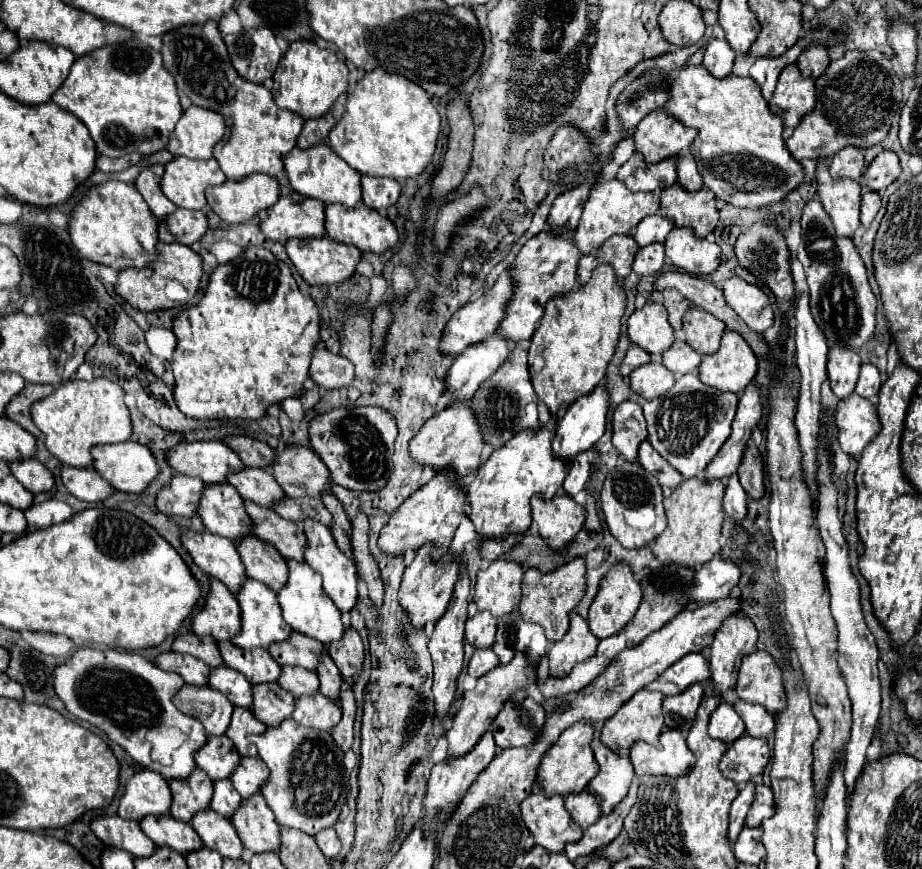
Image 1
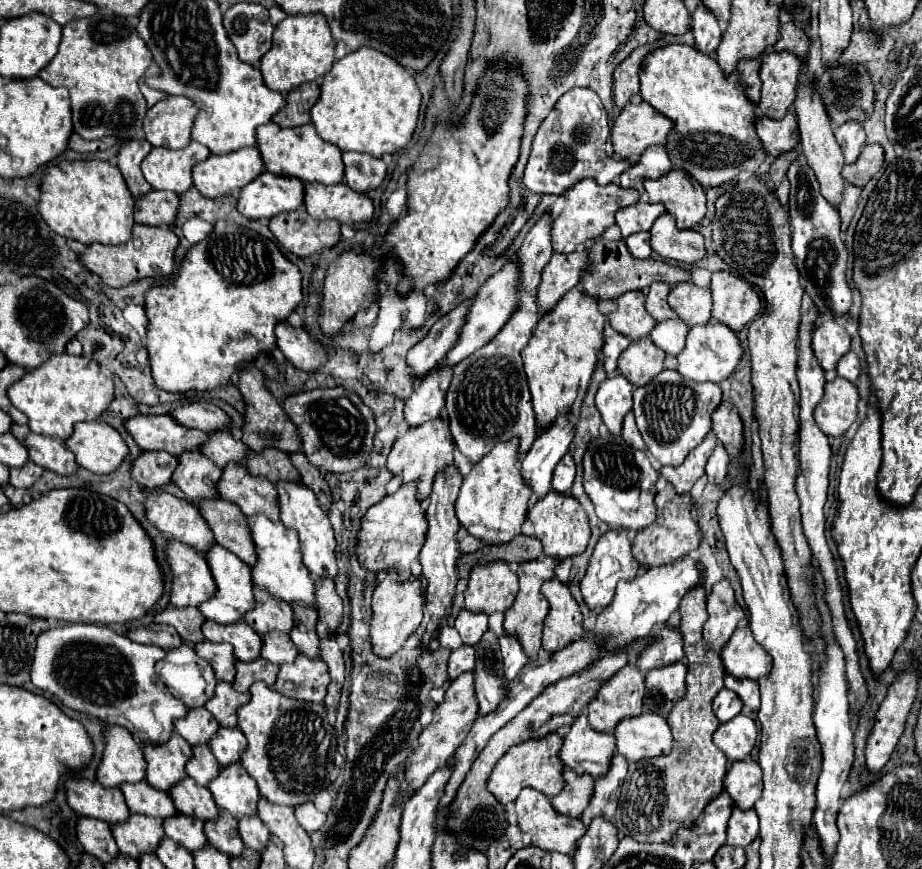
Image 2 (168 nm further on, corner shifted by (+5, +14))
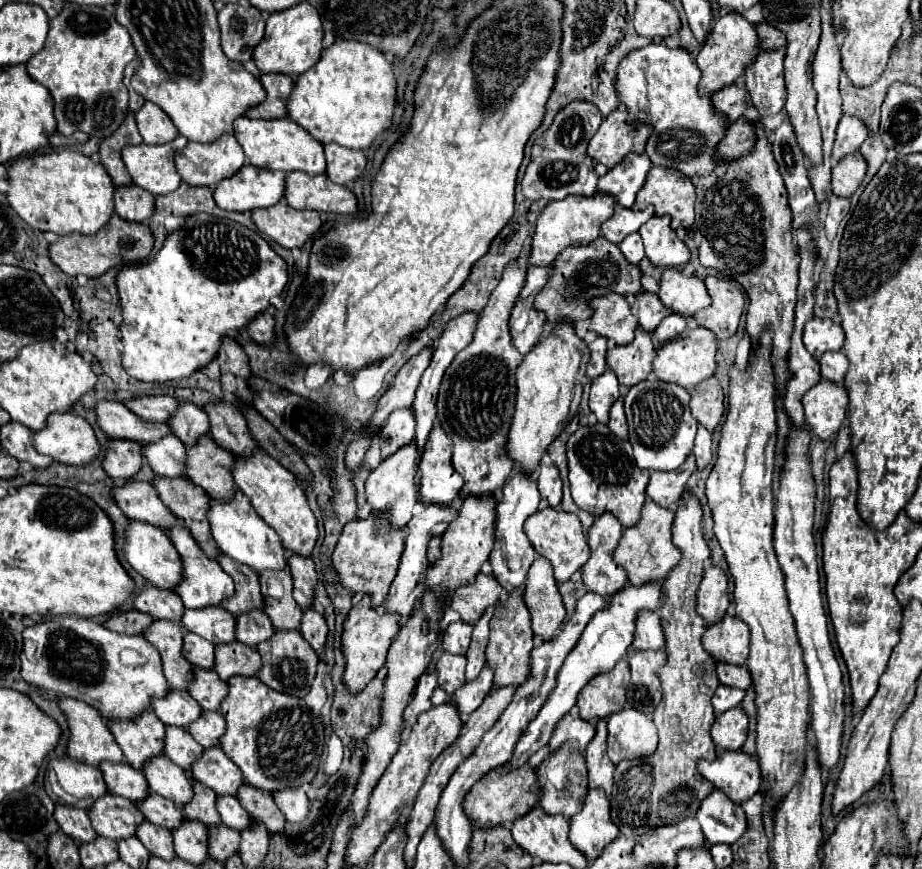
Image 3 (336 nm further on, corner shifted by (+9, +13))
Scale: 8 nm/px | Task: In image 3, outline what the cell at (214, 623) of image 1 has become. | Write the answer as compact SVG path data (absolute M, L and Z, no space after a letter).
M129 519L127 531L125 531L125 545L123 545L123 557L125 561L137 571L141 573L151 585L159 587L159 589L169 589L173 591L175 585L179 583L179 577L183 573L183 563L175 551L175 547L171 547L171 539L167 539L167 533L163 529L157 529L151 523L143 523L143 521L135 521Z

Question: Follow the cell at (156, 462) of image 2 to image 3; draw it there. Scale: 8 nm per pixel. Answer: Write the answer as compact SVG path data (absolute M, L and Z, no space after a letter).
M111 439L103 451L103 471L111 479L127 481L141 469L143 457L139 451L139 443L129 439Z

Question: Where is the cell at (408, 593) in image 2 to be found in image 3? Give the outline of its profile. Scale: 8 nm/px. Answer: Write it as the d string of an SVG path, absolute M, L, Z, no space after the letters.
M363 597L359 603L355 603L343 623L343 635L341 635L341 651L345 657L345 673L343 673L343 685L347 693L357 695L365 689L365 685L377 675L377 671L383 667L387 659L387 651L397 637L399 623L395 623L395 615L383 613L383 617L377 615L375 609L369 607L367 597Z

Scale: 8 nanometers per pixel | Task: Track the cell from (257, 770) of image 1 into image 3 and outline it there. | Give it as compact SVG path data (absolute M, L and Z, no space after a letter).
M203 711L201 717L187 727L187 731L203 747L219 745L219 735L223 735L225 731L225 719L217 711Z

